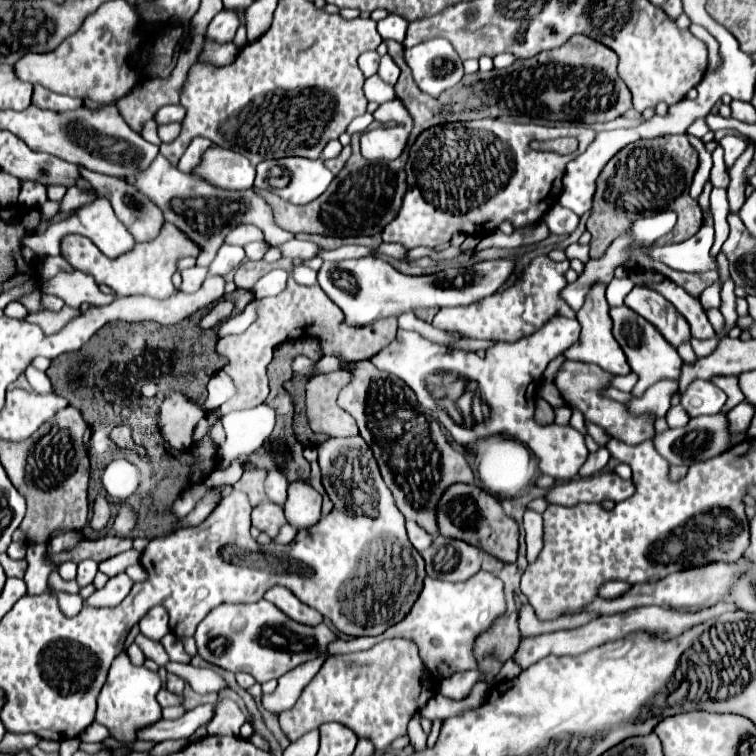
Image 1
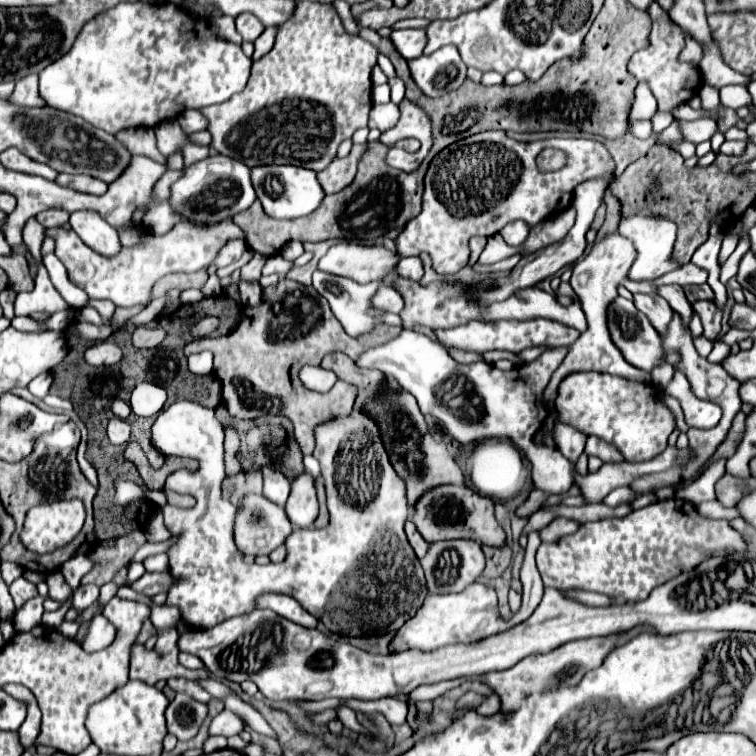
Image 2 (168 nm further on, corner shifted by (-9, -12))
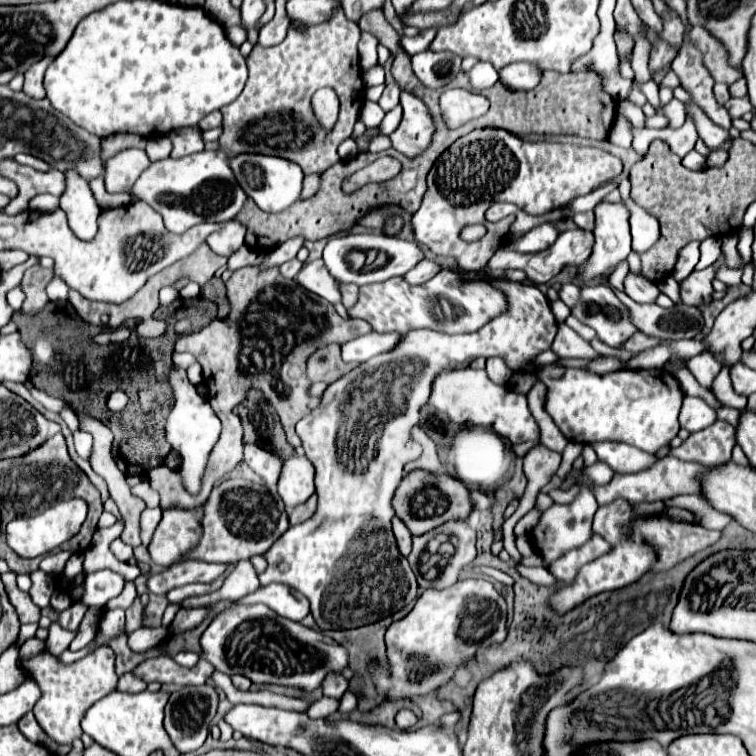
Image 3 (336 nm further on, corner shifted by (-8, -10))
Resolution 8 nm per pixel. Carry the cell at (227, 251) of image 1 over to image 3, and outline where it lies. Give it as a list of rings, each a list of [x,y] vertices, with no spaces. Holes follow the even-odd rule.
[[[229,220],[223,224],[219,232],[213,232],[207,238],[207,244],[215,254],[229,258],[233,252],[237,252],[245,244],[243,238],[245,238],[245,226],[241,226],[237,220]]]

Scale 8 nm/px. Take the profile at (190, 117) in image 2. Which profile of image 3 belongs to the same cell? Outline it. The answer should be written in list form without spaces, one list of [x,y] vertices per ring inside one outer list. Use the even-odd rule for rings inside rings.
[[[211,112],[211,114],[207,114],[197,126],[199,126],[201,130],[209,130],[209,128],[221,126],[221,112]]]

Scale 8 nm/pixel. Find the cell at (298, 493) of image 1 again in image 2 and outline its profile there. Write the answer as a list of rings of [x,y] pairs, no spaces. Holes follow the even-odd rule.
[[[304,472],[292,480],[292,490],[286,502],[286,514],[296,528],[310,528],[318,516],[318,500],[314,478]]]

